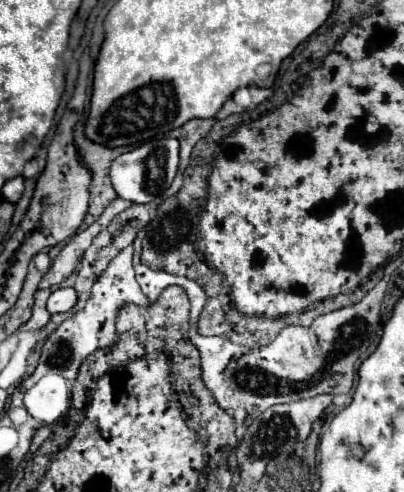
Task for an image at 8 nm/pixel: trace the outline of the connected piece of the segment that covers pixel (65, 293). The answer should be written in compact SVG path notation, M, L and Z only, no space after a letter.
M56 289L48 301L46 301L46 309L54 315L54 313L64 313L70 311L76 305L76 291L74 289Z

